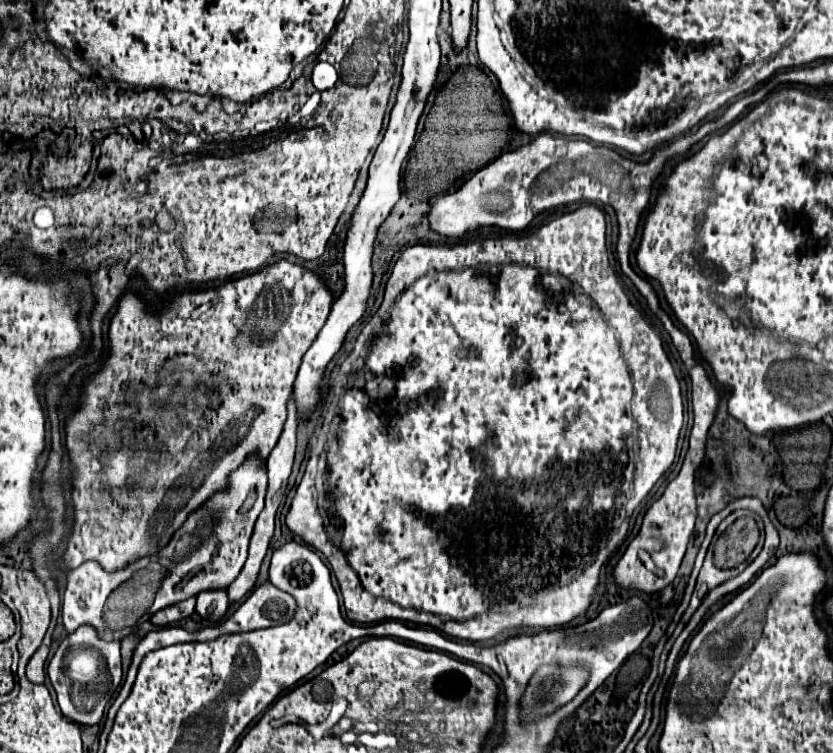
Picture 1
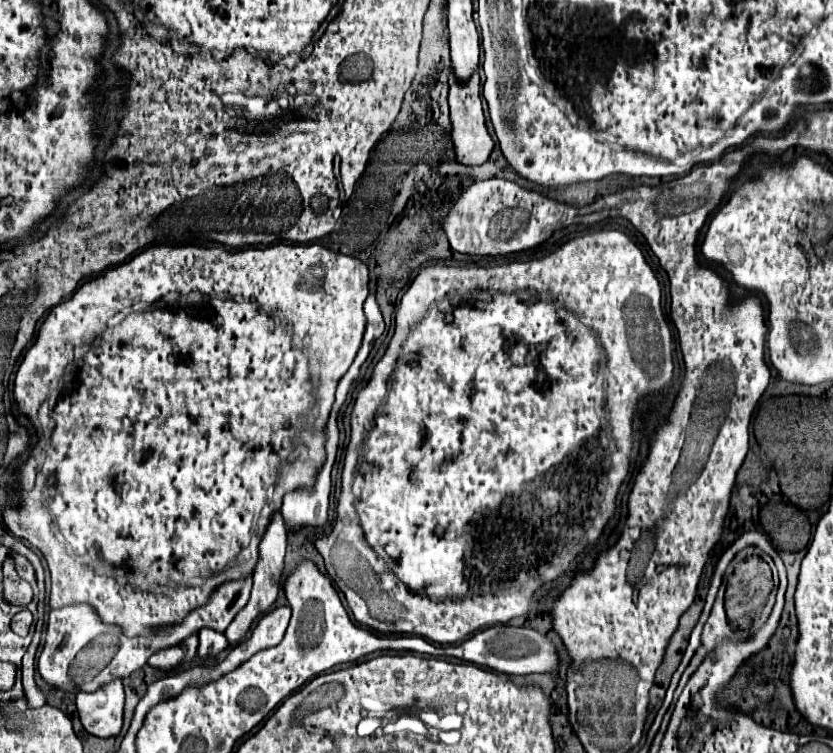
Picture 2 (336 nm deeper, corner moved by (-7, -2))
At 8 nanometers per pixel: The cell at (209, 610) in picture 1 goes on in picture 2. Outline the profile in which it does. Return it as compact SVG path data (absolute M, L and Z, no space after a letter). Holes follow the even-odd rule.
M201 629L199 631L199 655L203 659L207 657L217 657L223 649L227 649L227 637L225 633L213 631L213 629Z

